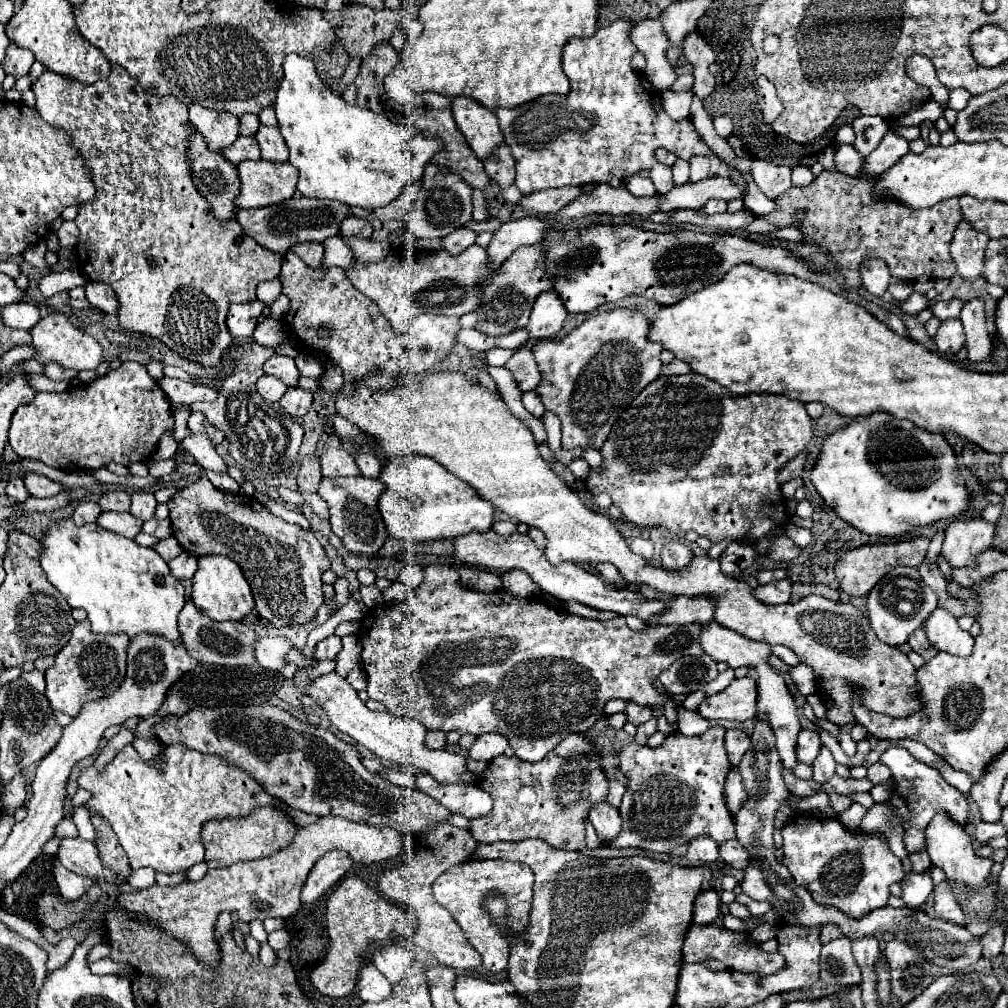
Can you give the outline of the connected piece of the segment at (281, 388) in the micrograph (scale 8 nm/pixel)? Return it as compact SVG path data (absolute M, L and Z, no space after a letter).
M261 376L257 380L257 392L267 400L267 402L277 402L283 398L283 394L287 392L287 386L281 384L281 380L277 380L275 376Z

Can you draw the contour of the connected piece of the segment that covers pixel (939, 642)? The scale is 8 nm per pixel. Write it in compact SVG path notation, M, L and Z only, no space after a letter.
M937 608L927 620L925 620L925 634L929 642L941 650L955 656L969 656L973 650L973 636L959 628L957 618L945 610Z

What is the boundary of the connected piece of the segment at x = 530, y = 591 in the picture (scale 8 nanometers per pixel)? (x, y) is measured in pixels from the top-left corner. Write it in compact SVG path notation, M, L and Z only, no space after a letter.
M509 570L501 576L503 580L503 586L505 590L513 592L515 596L525 596L529 598L533 595L538 596L540 594L539 586L531 579L531 576L527 572L521 572L521 570Z

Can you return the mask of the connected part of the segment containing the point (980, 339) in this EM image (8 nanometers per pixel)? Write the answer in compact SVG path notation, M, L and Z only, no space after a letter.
M969 300L963 306L961 312L961 322L965 326L965 334L967 334L967 360L969 362L983 362L989 358L993 344L991 344L991 336L987 332L987 324L985 324L985 314L983 314L983 300Z

